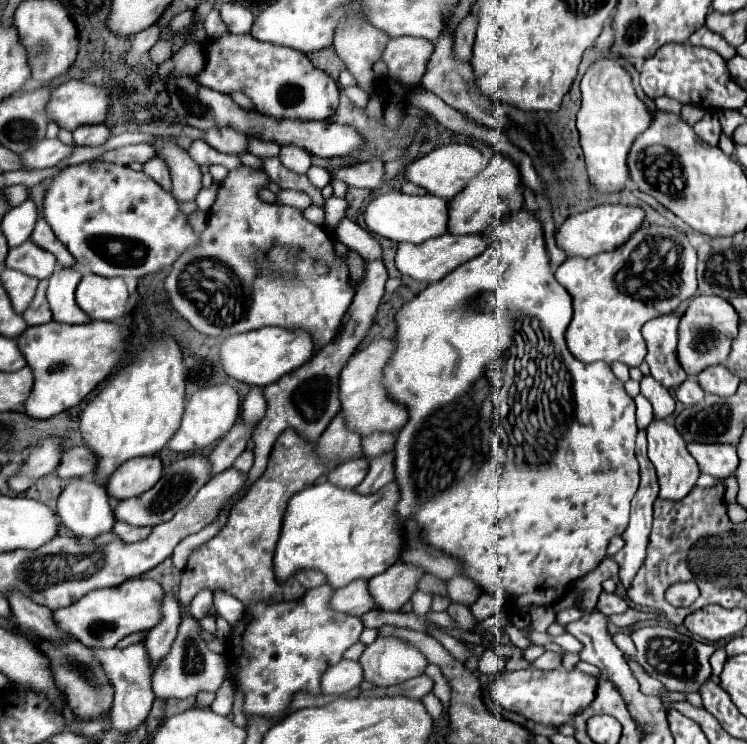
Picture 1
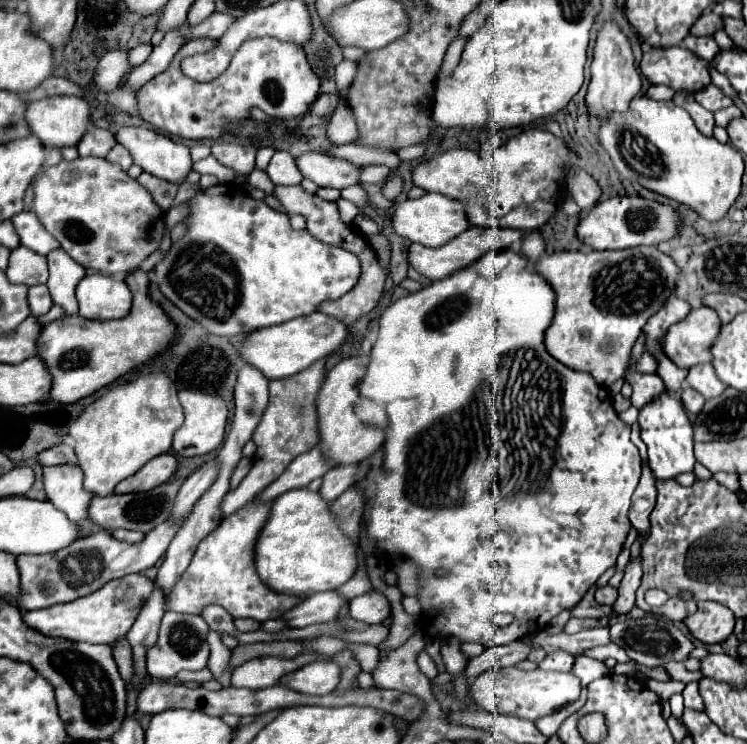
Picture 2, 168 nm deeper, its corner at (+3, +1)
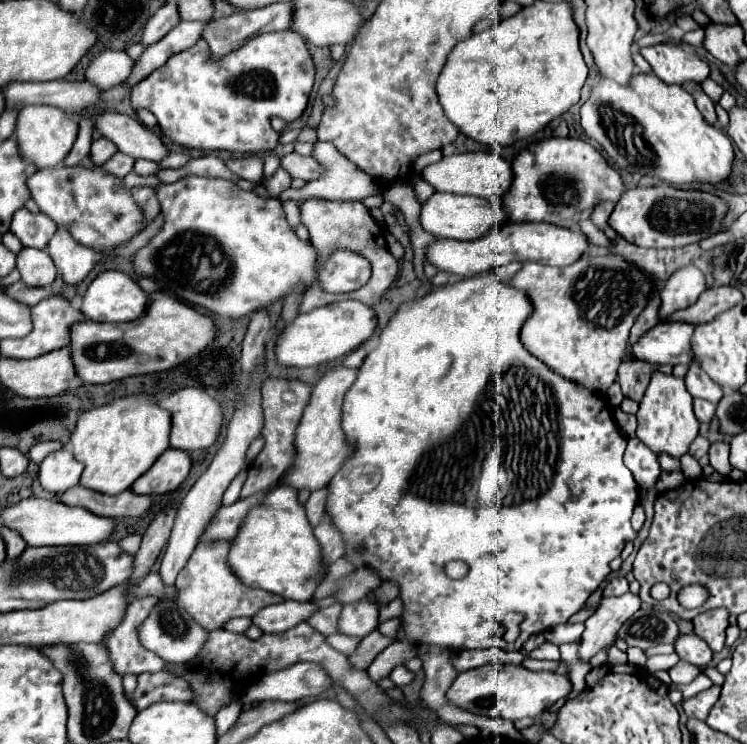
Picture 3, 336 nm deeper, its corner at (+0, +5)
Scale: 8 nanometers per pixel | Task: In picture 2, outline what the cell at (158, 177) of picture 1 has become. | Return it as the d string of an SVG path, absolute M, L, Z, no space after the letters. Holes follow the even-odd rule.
M142 173L142 175L138 177L138 181L140 181L140 185L144 185L144 187L152 193L152 197L156 197L156 203L158 203L164 211L168 211L168 209L172 207L172 201L174 201L174 197L176 197L178 185L172 185L170 181L164 181L164 179L154 177L154 175L150 175L150 173Z

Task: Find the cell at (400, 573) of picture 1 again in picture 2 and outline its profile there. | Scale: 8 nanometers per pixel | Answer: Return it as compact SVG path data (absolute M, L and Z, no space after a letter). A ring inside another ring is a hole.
M372 589L360 597L354 597L350 601L348 609L350 609L352 619L364 621L368 625L382 623L384 619L390 617L390 601L386 599L386 595L382 595L376 589Z

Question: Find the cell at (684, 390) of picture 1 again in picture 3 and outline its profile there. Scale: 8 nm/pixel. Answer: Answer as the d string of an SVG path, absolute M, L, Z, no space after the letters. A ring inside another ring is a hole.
M693 399L693 411L695 411L697 421L709 423L713 419L713 415L715 415L715 405L707 403L705 399Z

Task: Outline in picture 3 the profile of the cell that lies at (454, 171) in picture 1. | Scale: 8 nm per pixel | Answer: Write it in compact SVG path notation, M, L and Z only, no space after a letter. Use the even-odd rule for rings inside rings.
M459 153L459 155L449 155L443 157L439 163L429 165L423 169L423 179L441 193L461 193L461 191L479 191L479 193L467 193L467 195L479 195L479 197L503 197L507 195L511 181L513 181L513 171L507 161L503 161L495 153Z

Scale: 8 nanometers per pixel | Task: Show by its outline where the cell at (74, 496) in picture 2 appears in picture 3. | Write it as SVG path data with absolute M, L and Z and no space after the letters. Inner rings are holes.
M59 449L47 455L39 465L39 481L43 489L59 495L79 483L81 471L83 471L83 465L71 455L71 451Z

